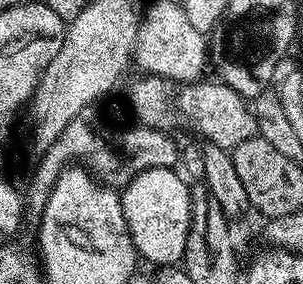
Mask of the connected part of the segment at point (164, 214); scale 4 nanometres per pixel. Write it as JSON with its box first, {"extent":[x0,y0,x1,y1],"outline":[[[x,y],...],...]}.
{"extent":[120,168,194,267],"outline":[[[175,168],[144,169],[137,172],[133,176],[133,181],[131,178],[122,189],[120,202],[124,208],[124,218],[137,254],[143,260],[145,257],[146,260],[153,261],[156,267],[175,266],[177,263],[183,262],[190,240],[188,232],[192,229],[192,217],[194,217],[190,185],[179,172],[177,172],[178,174],[176,172]]]}

